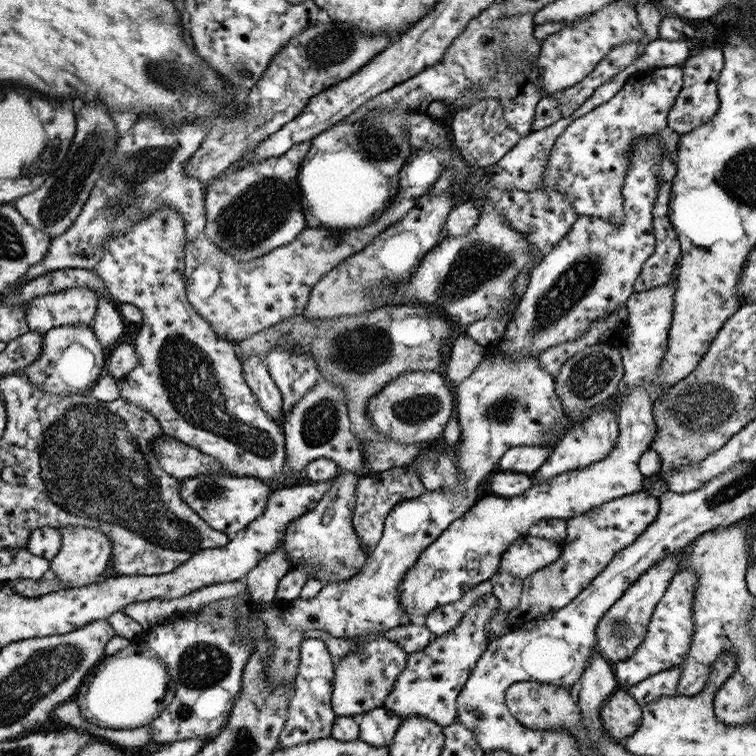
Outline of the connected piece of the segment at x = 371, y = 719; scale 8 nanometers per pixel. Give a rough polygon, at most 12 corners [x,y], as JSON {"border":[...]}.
{"border":[[383,706],[359,719],[359,739],[389,746],[401,718]]}

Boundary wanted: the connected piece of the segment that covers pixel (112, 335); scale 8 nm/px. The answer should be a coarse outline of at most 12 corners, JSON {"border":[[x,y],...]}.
{"border":[[99,299],[91,327],[105,352],[110,353],[124,332],[118,304]]}

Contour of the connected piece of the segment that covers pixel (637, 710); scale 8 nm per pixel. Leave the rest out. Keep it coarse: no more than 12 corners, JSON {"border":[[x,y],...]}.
{"border":[[619,687],[601,706],[606,733],[622,741],[638,731],[643,710]]}

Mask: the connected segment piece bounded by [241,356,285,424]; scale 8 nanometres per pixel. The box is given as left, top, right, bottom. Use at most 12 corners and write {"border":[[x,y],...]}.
{"border":[[243,358],[243,375],[272,420],[285,412],[265,360]]}

